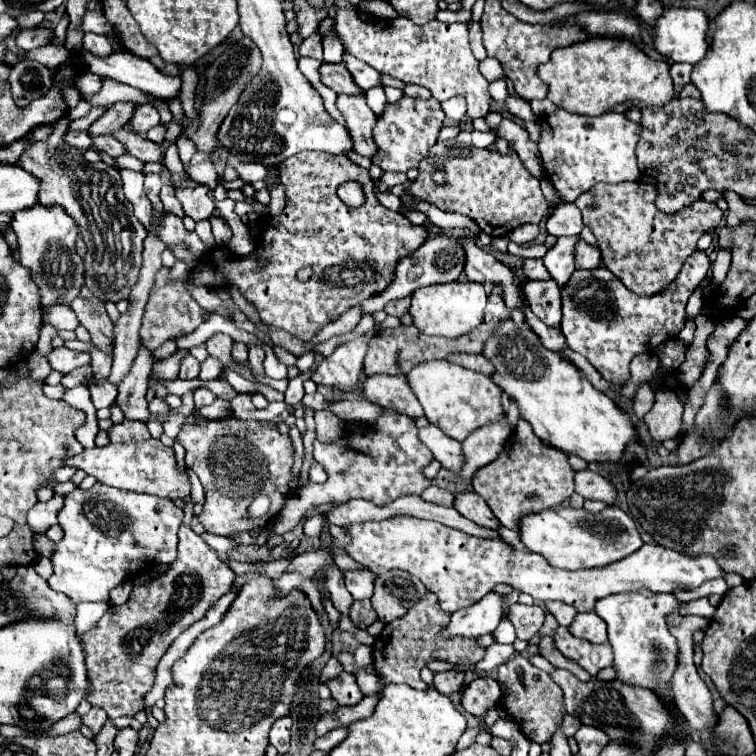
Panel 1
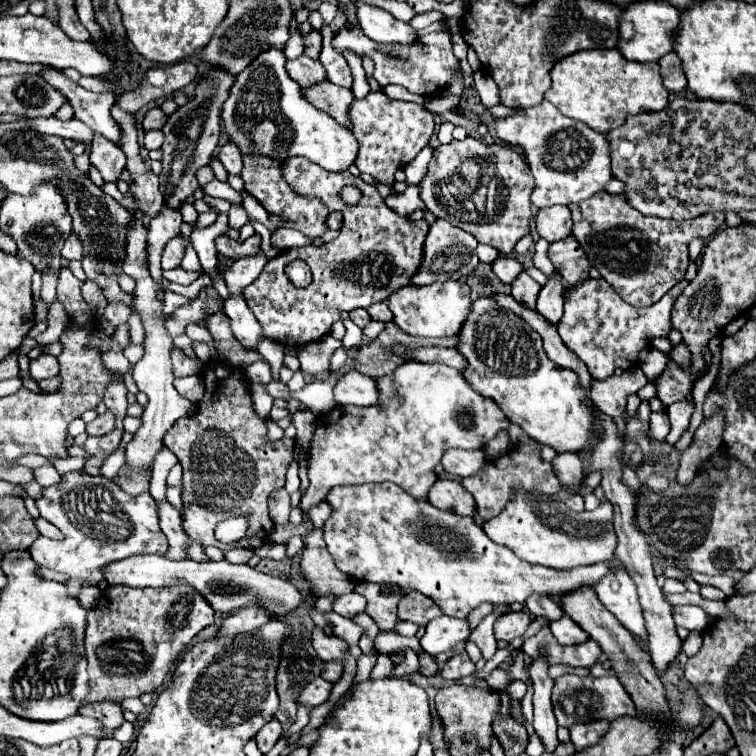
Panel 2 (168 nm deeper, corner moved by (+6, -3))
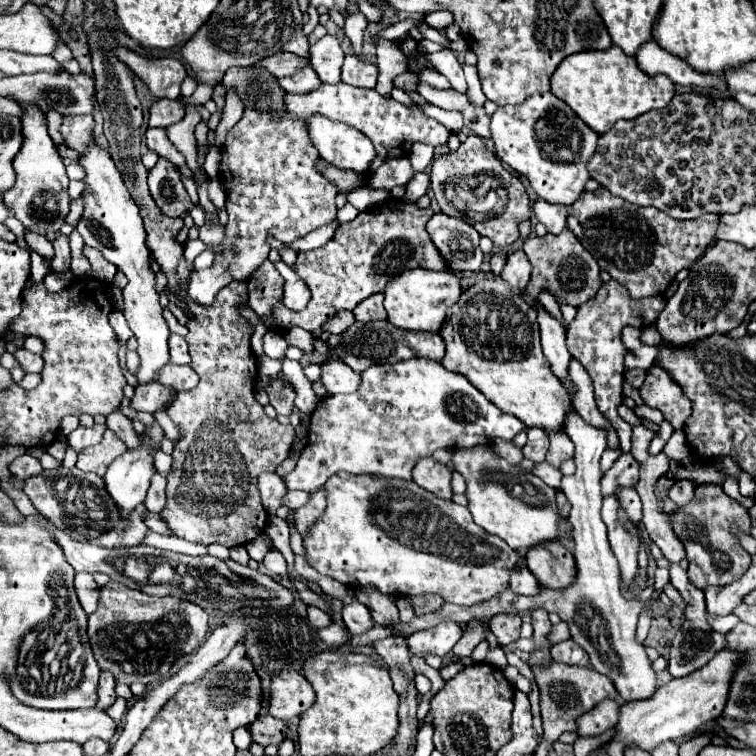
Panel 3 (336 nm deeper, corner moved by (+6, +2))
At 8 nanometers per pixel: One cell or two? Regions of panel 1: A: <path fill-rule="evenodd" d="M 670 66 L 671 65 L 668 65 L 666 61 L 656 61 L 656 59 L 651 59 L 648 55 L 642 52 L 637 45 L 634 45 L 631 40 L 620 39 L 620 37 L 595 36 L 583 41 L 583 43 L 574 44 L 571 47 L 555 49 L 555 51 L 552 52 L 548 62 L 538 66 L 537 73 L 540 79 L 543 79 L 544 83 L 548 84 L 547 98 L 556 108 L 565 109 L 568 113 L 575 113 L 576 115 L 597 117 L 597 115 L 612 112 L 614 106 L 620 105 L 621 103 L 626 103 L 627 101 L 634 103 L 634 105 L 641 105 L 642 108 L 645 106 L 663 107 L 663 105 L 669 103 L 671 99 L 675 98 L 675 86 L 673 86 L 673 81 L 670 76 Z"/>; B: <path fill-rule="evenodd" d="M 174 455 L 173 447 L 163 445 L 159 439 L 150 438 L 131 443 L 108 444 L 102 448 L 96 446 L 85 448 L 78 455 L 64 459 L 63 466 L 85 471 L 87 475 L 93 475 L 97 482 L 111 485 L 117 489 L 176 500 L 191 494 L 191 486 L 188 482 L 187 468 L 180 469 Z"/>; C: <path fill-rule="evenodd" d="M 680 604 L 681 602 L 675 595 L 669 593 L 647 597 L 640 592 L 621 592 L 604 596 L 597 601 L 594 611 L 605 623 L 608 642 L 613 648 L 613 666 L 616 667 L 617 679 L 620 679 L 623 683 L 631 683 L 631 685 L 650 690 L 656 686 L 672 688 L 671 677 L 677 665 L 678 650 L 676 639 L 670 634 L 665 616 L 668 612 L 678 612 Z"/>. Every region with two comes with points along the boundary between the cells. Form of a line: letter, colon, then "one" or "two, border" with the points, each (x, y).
A: one
B: one
C: one

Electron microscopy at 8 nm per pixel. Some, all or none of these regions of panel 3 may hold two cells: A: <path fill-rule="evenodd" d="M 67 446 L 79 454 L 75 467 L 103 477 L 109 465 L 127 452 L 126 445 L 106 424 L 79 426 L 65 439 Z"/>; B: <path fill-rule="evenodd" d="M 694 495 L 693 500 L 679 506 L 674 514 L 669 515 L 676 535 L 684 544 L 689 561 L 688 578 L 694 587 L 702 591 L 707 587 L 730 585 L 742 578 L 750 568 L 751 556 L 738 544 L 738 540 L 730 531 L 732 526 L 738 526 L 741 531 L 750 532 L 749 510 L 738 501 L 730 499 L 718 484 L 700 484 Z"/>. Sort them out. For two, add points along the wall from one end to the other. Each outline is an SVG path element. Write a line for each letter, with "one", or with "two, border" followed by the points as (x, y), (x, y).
A: two, border (107, 428), (96, 444), (78, 453)
B: one

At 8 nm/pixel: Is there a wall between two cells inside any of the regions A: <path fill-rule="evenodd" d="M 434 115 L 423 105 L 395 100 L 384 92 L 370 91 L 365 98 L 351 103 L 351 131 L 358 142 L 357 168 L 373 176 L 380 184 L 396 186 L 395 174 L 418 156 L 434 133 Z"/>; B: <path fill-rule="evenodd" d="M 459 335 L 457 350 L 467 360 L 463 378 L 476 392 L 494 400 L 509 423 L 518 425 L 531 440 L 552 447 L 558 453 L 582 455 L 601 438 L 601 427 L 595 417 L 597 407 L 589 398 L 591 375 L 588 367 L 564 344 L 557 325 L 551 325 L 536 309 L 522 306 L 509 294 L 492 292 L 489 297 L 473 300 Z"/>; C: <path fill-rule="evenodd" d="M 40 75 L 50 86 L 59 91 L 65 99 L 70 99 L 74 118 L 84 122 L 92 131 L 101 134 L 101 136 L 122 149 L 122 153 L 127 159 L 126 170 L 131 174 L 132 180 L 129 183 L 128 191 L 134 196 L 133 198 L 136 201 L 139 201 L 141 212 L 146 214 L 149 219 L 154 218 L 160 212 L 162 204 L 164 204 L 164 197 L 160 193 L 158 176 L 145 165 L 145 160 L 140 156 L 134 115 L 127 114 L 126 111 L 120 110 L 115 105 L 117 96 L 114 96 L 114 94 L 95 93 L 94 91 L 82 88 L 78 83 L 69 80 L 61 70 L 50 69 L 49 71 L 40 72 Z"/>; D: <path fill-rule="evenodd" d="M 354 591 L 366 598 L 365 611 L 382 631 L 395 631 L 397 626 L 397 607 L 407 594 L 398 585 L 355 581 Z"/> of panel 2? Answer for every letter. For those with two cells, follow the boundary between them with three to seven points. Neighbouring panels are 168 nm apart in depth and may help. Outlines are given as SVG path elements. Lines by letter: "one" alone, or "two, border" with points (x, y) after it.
A: one
B: two, border (488, 297), (523, 319), (541, 338), (545, 353), (557, 365), (572, 370), (588, 393)
C: two, border (114, 105), (110, 108), (110, 112), (121, 128), (119, 145)
D: one

